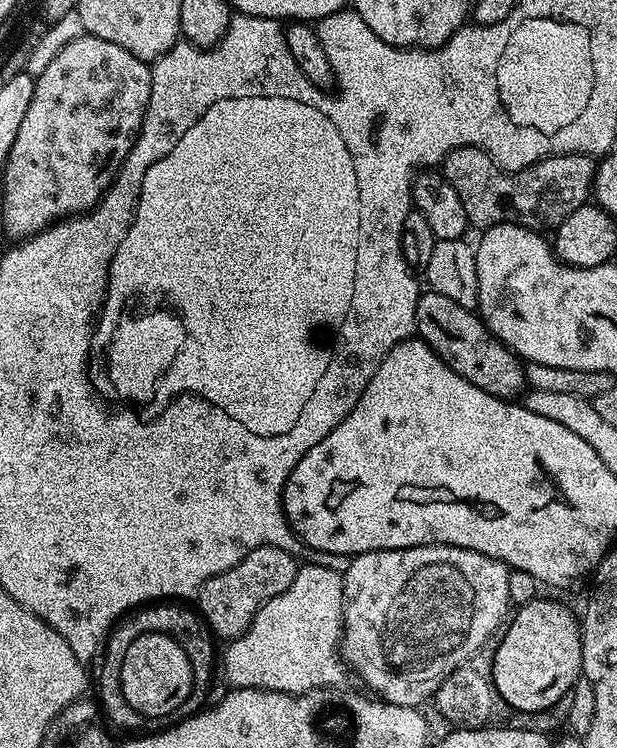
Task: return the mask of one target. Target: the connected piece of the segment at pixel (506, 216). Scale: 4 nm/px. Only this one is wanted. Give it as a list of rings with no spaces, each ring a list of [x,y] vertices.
[[[469,146],[455,148],[445,158],[442,175],[448,187],[458,190],[458,198],[462,198],[462,206],[466,206],[468,223],[473,229],[483,230],[495,224],[520,224],[523,228],[554,230],[589,199],[594,188],[597,167],[597,161],[593,157],[583,156],[580,152],[571,152],[565,156],[548,156],[545,160],[530,165],[529,168],[511,173],[499,167],[483,148]]]

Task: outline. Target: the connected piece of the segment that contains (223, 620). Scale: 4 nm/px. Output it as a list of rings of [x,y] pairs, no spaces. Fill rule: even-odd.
[[[262,546],[246,554],[246,558],[238,562],[238,566],[212,576],[201,586],[198,597],[200,603],[198,612],[203,617],[204,623],[217,637],[220,635],[221,641],[224,642],[235,640],[236,637],[247,632],[261,606],[270,602],[270,598],[282,594],[282,590],[286,590],[290,582],[296,580],[298,567],[296,558],[293,553],[281,548]]]

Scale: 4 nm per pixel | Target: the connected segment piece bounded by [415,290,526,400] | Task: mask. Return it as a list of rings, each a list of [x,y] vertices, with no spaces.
[[[431,290],[421,291],[416,303],[416,331],[415,335],[431,346],[433,350],[454,370],[454,374],[462,374],[466,382],[474,382],[478,390],[486,390],[486,394],[497,396],[499,400],[512,400],[519,397],[526,388],[526,364],[516,353],[510,351],[498,337],[493,334],[473,309],[458,306],[446,294],[438,294]]]

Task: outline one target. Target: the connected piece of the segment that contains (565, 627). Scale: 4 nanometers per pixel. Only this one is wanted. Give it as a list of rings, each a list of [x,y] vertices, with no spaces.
[[[540,598],[533,600],[531,608],[524,608],[516,624],[507,621],[504,637],[499,637],[492,663],[492,686],[497,696],[508,703],[512,712],[548,712],[556,703],[571,693],[581,679],[584,663],[580,655],[581,643],[577,641],[572,616],[554,604],[544,604]]]

